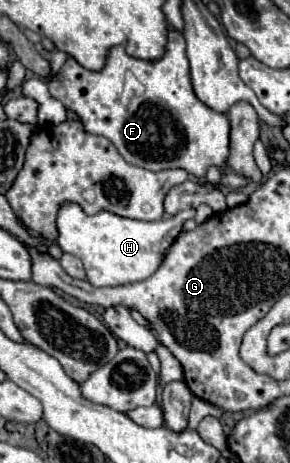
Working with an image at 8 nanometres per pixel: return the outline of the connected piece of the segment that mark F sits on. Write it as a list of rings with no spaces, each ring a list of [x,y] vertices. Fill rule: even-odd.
[[[169,28],[165,54],[159,60],[139,60],[129,56],[123,50],[123,46],[113,46],[109,48],[103,70],[91,72],[69,56],[61,72],[49,82],[49,92],[53,98],[61,100],[67,106],[67,110],[73,110],[79,116],[81,124],[89,134],[101,134],[109,138],[129,164],[141,166],[145,170],[183,168],[189,174],[195,174],[197,178],[205,178],[205,172],[211,164],[223,168],[225,158],[229,156],[229,120],[227,116],[211,110],[195,96],[191,86],[189,60],[185,56],[185,38],[181,38],[181,32],[175,28]],[[127,70],[131,70],[135,78],[145,86],[145,94],[133,94],[129,98],[129,104],[123,104],[121,94],[123,94],[123,80]]]

